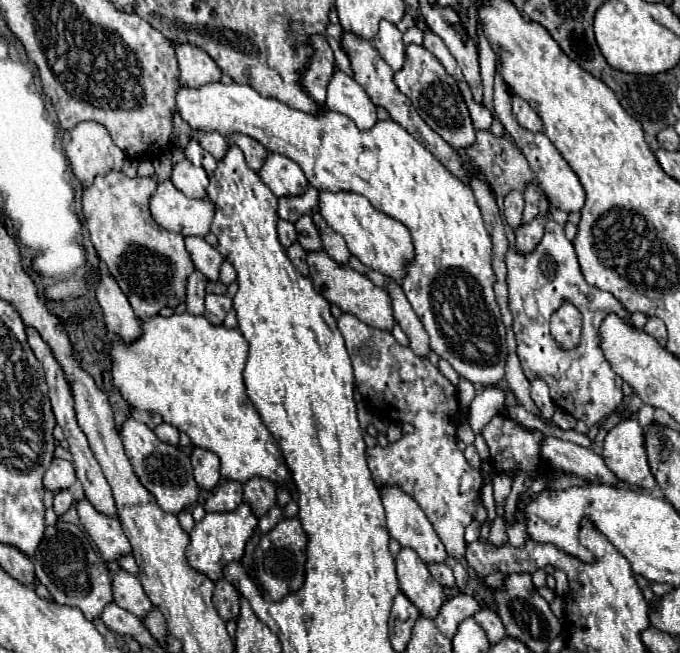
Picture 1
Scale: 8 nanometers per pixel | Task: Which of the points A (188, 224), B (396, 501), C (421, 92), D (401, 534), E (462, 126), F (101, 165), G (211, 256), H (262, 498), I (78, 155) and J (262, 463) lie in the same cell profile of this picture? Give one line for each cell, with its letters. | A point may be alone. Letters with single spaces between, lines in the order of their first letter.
A
B D
C E
F I
G
H
J

